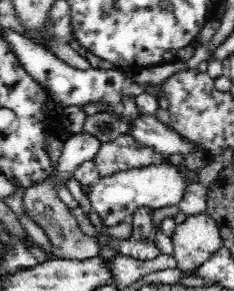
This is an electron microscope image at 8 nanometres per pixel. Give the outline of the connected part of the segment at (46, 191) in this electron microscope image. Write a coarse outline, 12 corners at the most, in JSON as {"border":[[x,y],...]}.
{"border":[[50,178],[23,195],[52,258],[100,256],[99,237],[81,232]]}

